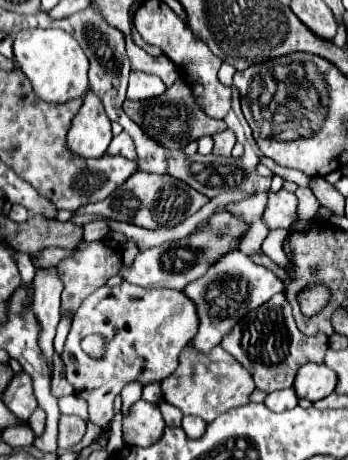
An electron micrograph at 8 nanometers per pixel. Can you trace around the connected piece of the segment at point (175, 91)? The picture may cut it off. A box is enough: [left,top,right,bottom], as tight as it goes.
[123,78,227,150]

